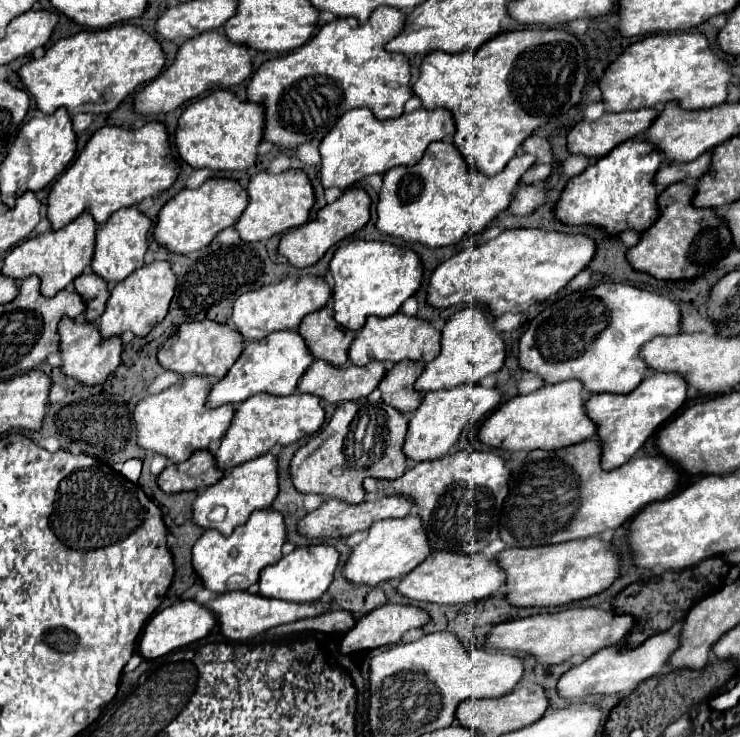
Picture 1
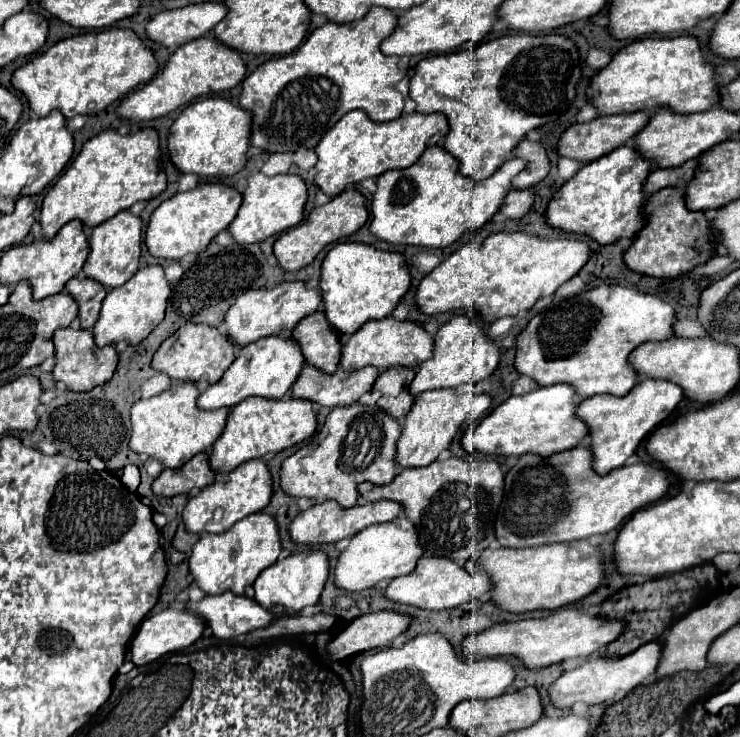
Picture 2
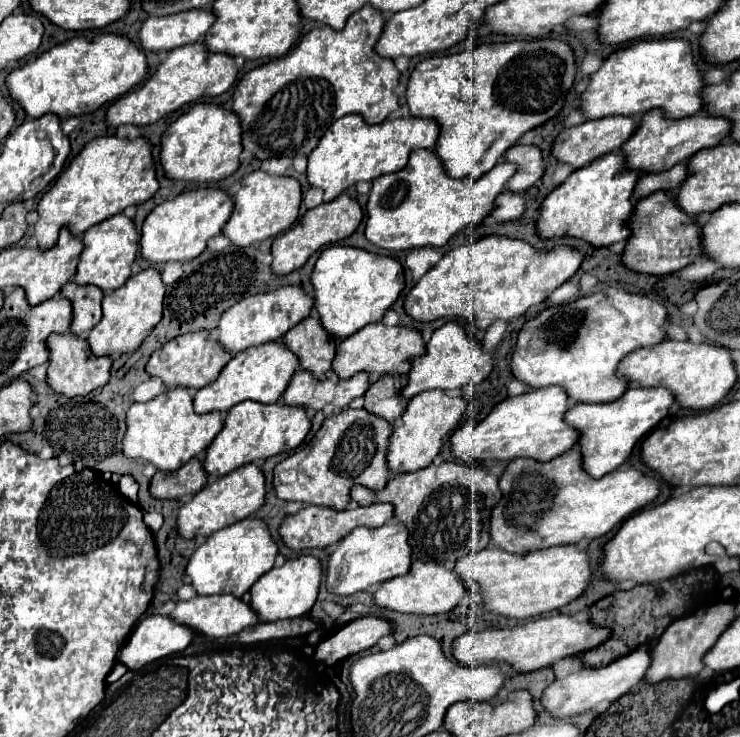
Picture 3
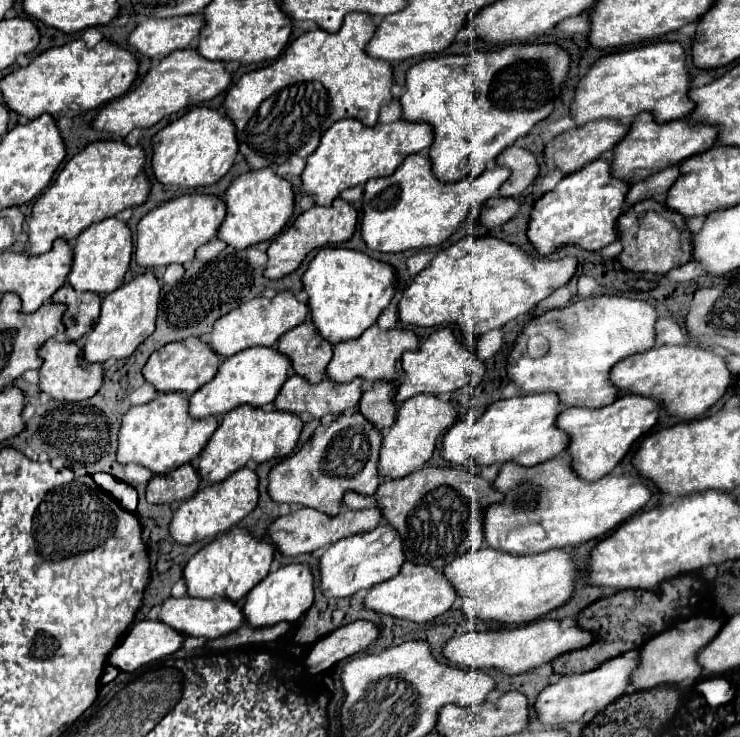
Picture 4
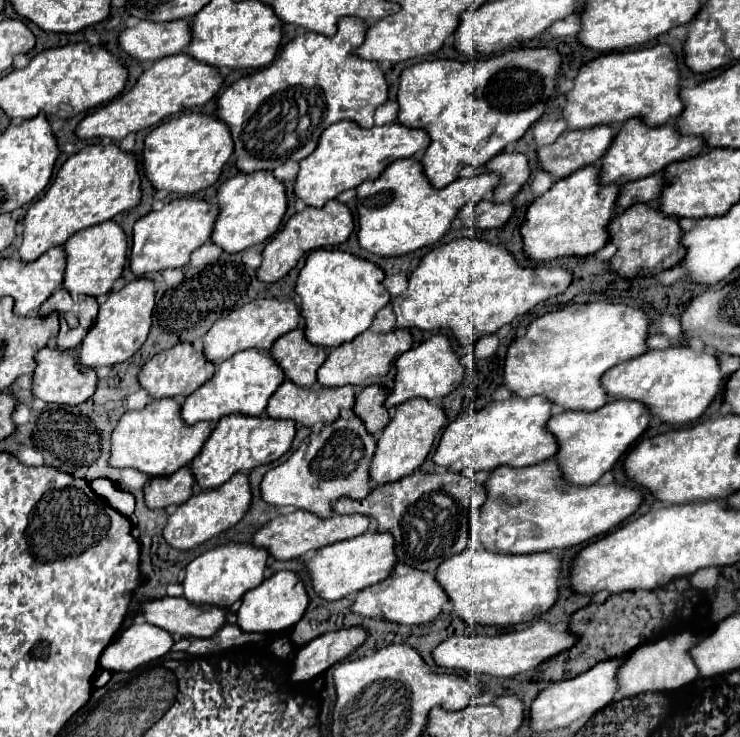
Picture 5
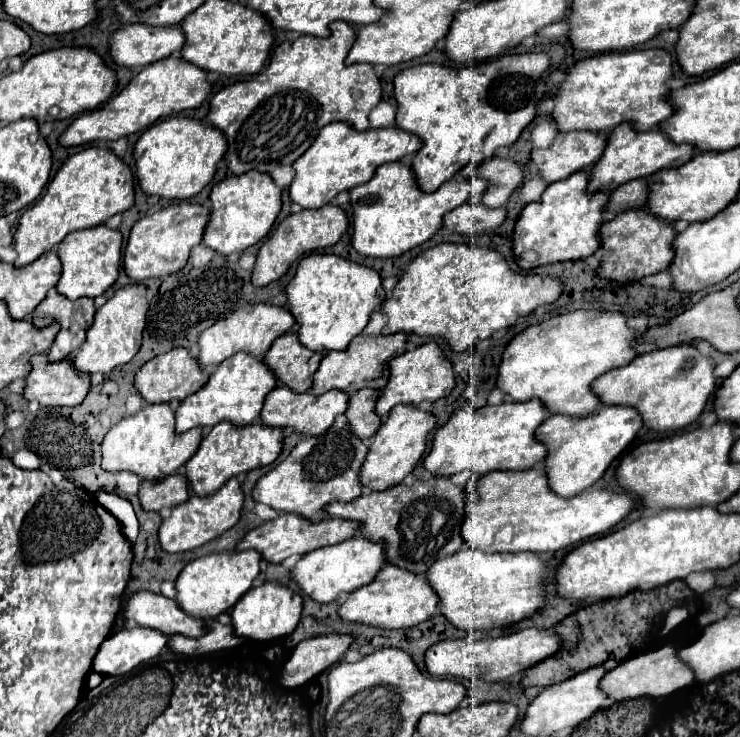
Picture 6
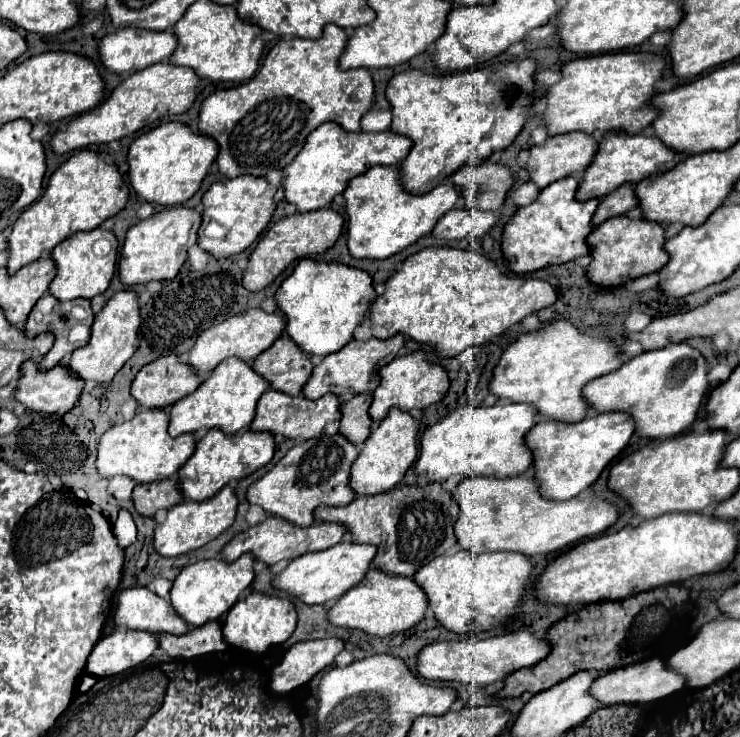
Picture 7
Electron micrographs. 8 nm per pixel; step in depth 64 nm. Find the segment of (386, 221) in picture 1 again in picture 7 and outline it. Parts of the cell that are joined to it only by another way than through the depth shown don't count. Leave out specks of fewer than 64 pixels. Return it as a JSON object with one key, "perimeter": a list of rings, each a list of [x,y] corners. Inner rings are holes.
{"perimeter":[[[386,166],[368,168],[364,174],[352,178],[344,190],[344,210],[348,214],[346,246],[354,258],[370,258],[370,260],[388,258],[388,256],[404,250],[406,246],[414,244],[424,234],[430,234],[434,224],[438,222],[438,218],[444,212],[448,212],[450,208],[454,208],[456,204],[458,204],[458,188],[454,188],[454,184],[450,184],[450,182],[444,182],[444,184],[436,186],[434,190],[416,196],[416,194],[408,194],[402,188],[402,184],[398,182],[398,168],[386,168]]]}

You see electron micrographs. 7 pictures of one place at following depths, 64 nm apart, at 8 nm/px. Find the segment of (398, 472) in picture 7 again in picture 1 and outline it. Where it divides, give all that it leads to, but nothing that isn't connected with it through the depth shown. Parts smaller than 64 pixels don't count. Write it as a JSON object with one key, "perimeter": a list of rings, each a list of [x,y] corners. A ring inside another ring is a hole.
{"perimeter":[[[454,386],[448,390],[426,392],[420,406],[408,418],[408,434],[402,444],[402,452],[412,462],[430,462],[446,456],[446,452],[458,442],[466,426],[478,424],[500,402],[500,390],[482,386]]]}

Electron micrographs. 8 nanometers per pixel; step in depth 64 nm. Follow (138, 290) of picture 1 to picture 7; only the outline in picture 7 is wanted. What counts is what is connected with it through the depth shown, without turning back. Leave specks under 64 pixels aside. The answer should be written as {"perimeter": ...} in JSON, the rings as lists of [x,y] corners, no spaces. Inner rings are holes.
{"perimeter":[[[122,290],[116,292],[106,306],[96,314],[92,324],[90,342],[84,348],[72,352],[68,368],[76,372],[82,380],[94,380],[98,384],[108,384],[114,374],[130,360],[138,348],[138,328],[140,328],[140,308],[136,292]]]}

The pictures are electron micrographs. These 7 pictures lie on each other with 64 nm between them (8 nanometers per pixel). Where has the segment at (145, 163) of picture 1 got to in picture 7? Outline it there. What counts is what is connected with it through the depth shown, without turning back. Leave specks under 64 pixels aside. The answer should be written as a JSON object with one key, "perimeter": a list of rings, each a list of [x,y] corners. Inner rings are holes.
{"perimeter":[[[82,150],[70,156],[50,176],[44,194],[38,202],[30,204],[14,222],[8,236],[8,264],[6,270],[12,276],[22,266],[46,258],[56,244],[64,242],[74,232],[90,232],[98,228],[106,218],[118,214],[128,202],[128,184],[114,164],[104,164],[94,152]]]}

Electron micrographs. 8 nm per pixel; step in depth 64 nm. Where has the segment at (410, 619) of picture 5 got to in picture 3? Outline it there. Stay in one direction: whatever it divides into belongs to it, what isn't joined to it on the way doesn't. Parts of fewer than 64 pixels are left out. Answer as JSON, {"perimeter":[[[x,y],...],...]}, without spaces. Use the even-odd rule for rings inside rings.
{"perimeter":[[[414,560],[408,574],[386,580],[372,594],[372,602],[376,606],[380,606],[380,608],[396,610],[396,612],[402,612],[402,614],[432,616],[432,614],[450,612],[464,596],[466,596],[466,588],[462,588],[462,580],[458,580],[458,576],[454,576],[454,570],[448,570],[448,568],[440,566],[440,564]]]}

